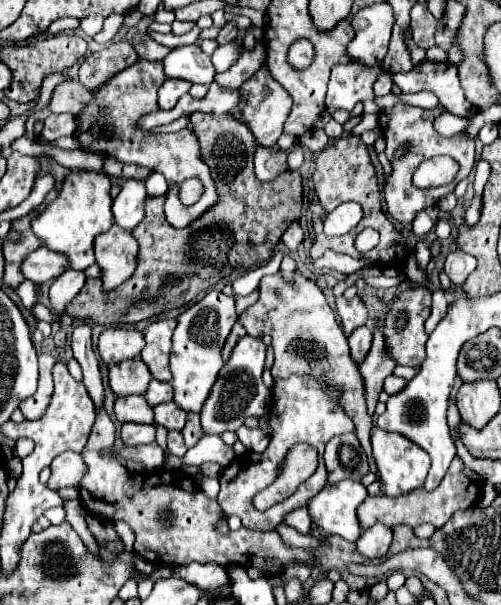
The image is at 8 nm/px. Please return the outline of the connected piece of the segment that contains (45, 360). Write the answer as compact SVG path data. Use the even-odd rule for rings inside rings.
M50 354L38 356L38 366L40 366L38 390L20 404L20 410L28 420L42 418L48 408L48 402L52 398L52 366L54 364L56 364L56 360Z

